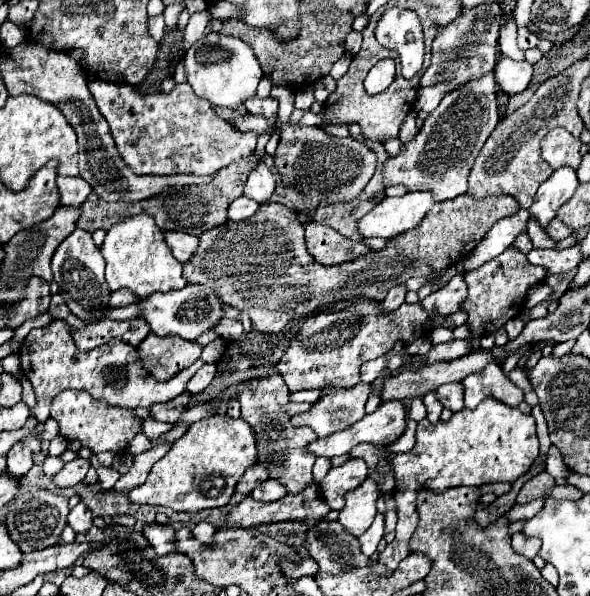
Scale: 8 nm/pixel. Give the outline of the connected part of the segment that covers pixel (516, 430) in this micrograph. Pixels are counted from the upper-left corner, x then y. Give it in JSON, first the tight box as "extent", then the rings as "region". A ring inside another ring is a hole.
{"extent":[380,397,538,571],"region":[[[486,397],[474,411],[462,409],[452,415],[450,421],[438,421],[436,425],[426,419],[416,427],[416,445],[408,453],[396,453],[392,457],[392,469],[396,487],[392,491],[396,499],[396,537],[380,553],[380,563],[394,571],[398,563],[410,555],[408,541],[418,525],[416,513],[416,491],[420,487],[432,491],[444,491],[448,487],[470,485],[478,487],[484,483],[514,483],[524,475],[538,457],[536,423],[532,415],[520,413],[516,407],[508,407],[494,397]]]}

